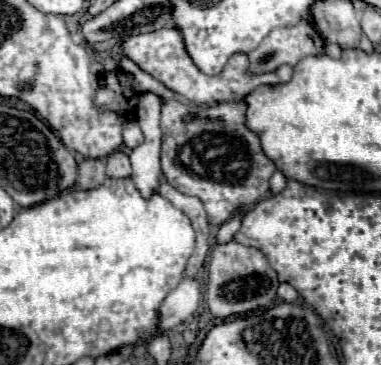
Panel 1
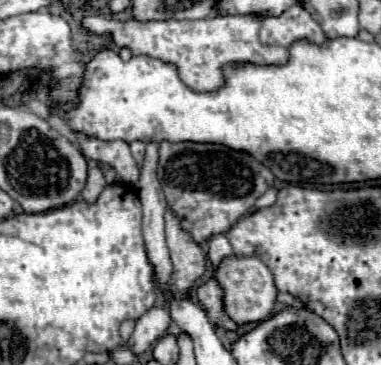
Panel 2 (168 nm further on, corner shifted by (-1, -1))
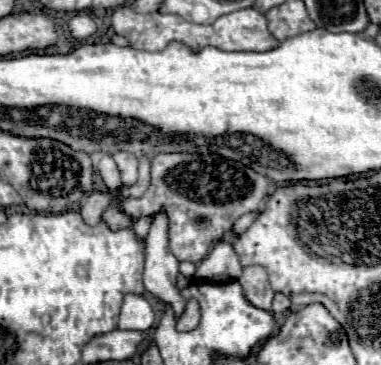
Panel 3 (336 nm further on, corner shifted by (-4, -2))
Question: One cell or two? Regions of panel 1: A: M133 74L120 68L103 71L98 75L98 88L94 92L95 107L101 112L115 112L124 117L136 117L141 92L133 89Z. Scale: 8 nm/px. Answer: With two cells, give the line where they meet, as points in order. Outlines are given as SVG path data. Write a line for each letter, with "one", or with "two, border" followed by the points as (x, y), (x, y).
A: one

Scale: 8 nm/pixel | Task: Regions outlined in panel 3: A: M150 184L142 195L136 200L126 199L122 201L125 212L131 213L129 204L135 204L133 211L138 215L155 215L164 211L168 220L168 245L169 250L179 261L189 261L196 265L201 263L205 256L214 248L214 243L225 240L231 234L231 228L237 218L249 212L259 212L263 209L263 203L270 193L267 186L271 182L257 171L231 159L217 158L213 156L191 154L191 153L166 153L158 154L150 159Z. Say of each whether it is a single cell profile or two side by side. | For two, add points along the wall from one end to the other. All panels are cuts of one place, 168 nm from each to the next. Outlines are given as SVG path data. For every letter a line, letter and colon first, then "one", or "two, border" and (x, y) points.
A: one

